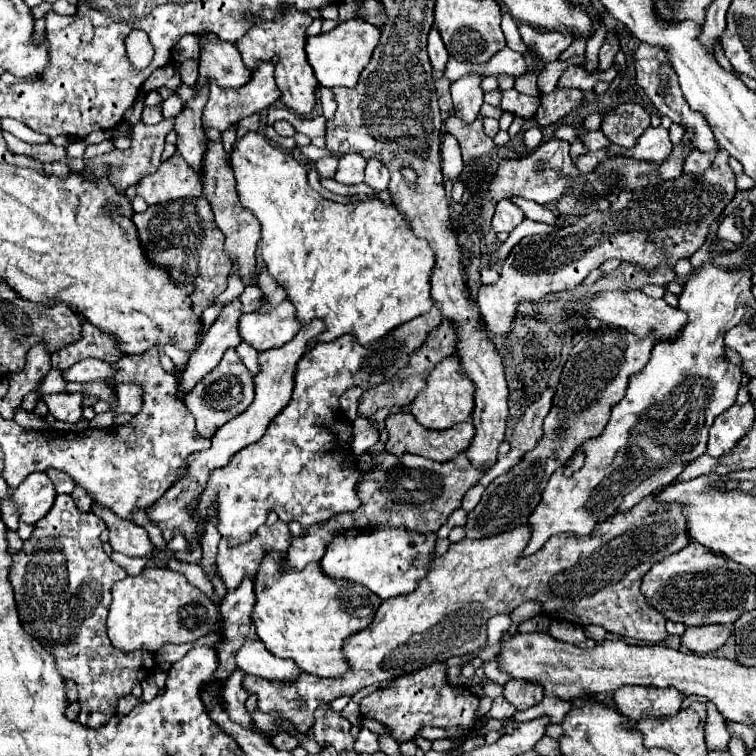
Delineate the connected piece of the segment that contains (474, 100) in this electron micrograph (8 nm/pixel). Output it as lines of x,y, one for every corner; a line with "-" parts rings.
465,75
463,79
451,83
455,113
465,123
473,123
479,117
479,109
483,105
481,81
483,81
483,75

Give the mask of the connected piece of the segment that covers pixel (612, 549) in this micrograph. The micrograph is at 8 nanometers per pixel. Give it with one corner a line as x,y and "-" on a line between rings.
655,493
645,497
639,505
635,505
629,513
615,513
607,521
599,523
595,531
587,537
575,537
575,535
555,535
551,537
541,551
537,551
531,557
521,557
521,551
525,549
529,541
529,525
517,527
513,531
489,537
489,539
463,539
459,543
453,543
449,551
443,557
437,557
433,561
431,571
427,573
423,583
411,593
401,595
395,599
387,599
381,603
379,611
375,613
375,619
369,627
363,631
357,631
355,635
347,637
347,643
343,645
343,657
347,659
349,671
331,677
321,679
309,673
302,672
292,683
267,681
261,677
247,675
243,679
245,691
257,695
257,707
263,713
279,713
283,719
289,719
295,727
303,725
303,733
313,727
315,723
315,709
321,703
331,703
337,697
353,695
363,687
371,687
401,675
407,675
409,671
417,671
419,667
427,667
431,663
443,663
449,657
465,655
471,651
477,651
485,647
487,643
487,621
493,615
499,613
511,613
525,601
541,603
541,613
547,617
553,617
557,621
569,621
573,625
599,625
607,633
615,633
621,637
633,637
639,641
645,641
649,645
655,645
655,641
667,639
665,631
665,617
659,615
653,607
647,607
645,597
639,591
643,575
663,557
677,553
685,545
689,545
687,537
687,521
677,505
663,505
655,501

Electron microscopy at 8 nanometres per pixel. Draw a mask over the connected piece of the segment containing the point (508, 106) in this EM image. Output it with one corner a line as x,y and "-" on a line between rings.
509,89
509,91
503,91
503,103
501,103
501,109
503,111
509,111
513,115
519,115
519,117
533,117
535,111
539,107
539,97
529,97
529,95
521,95
517,93
515,89

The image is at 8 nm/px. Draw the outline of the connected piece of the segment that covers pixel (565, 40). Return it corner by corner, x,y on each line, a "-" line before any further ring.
521,23
519,25
519,33
521,33
521,39
523,43
529,47
529,51
537,53
539,59
543,59
545,63
551,63
551,61
557,61
559,55
573,43
573,35
563,35
561,31
537,31
533,29
531,25
525,25

